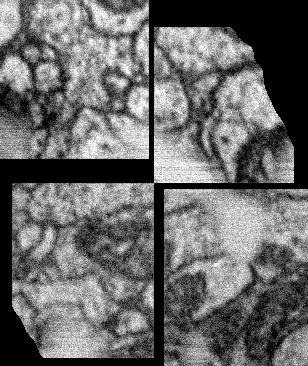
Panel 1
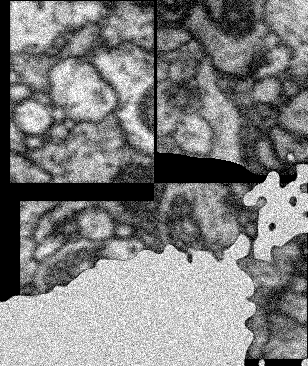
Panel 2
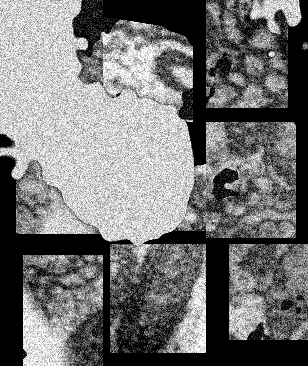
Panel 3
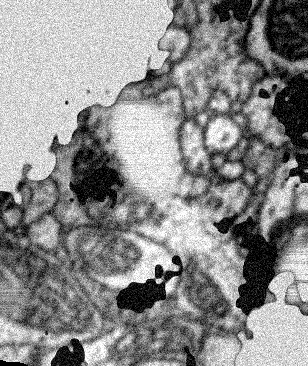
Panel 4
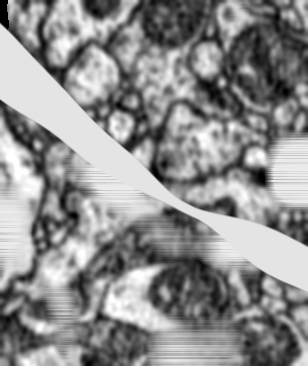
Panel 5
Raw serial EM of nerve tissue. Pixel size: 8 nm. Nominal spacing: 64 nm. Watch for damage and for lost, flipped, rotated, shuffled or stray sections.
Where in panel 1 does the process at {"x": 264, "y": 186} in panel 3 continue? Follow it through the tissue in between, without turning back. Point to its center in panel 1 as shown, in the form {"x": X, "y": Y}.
{"x": 128, "y": 321}

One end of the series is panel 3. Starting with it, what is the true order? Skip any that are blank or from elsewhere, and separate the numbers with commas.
3, 5, 2, 4, 1

